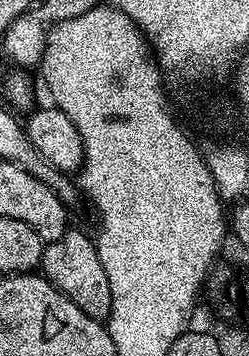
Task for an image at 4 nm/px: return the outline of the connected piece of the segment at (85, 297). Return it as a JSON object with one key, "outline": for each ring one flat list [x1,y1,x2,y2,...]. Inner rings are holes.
{"outline":[[67,230,60,238,49,241,42,250,40,272,56,290,76,302,88,318,103,322,110,319,112,290,108,286,108,274,104,274,104,266,100,266,97,243,91,237,89,240,82,232]]}

